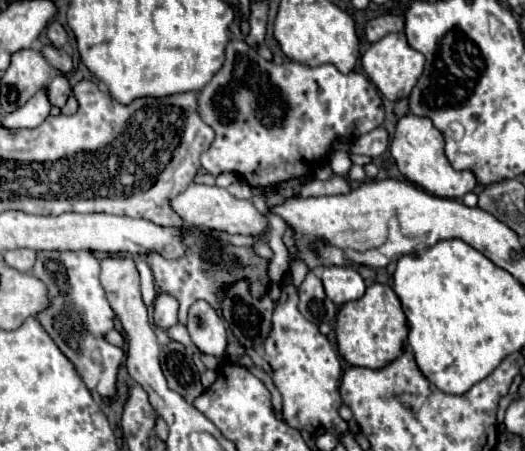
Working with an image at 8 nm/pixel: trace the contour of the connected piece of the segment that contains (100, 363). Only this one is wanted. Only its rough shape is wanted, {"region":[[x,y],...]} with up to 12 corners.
{"region":[[37,252],[41,326],[115,400],[125,350],[91,252]]}

